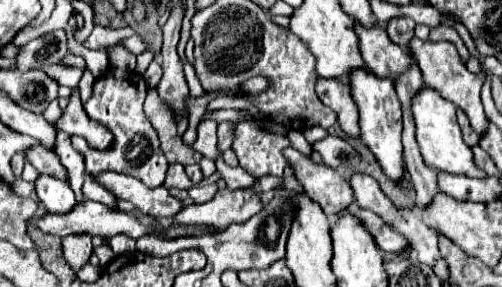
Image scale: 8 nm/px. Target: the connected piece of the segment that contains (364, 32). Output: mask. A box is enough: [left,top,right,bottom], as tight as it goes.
[355,23,411,81]

